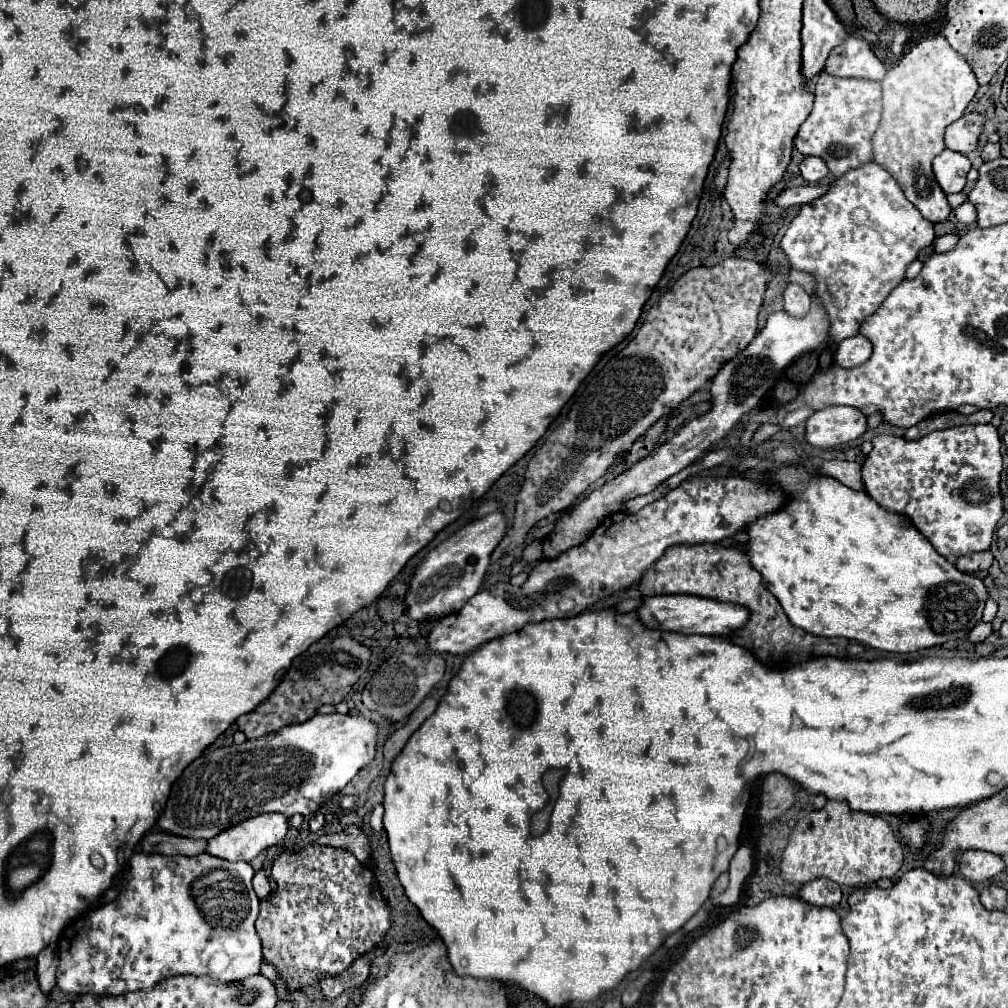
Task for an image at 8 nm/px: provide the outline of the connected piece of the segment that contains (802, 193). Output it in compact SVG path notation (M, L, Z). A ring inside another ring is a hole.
M820 183L820 185L804 185L804 187L792 187L786 189L778 195L776 205L786 209L790 205L806 205L818 197L822 197L824 193L828 193L828 189L832 187L832 183Z

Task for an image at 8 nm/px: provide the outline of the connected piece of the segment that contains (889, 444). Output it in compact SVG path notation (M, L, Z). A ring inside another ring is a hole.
M992 423L932 431L920 441L876 435L872 445L862 467L862 479L866 493L880 507L906 515L942 557L990 549L996 523L1004 515L1000 493L1002 443Z

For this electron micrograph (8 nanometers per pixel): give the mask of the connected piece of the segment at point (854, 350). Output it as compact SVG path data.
M854 335L850 339L844 339L838 343L838 353L836 353L836 363L840 367L858 367L868 361L872 355L872 343L864 335Z

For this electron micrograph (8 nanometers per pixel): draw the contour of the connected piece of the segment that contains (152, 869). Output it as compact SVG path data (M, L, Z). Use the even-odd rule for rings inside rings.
M134 853L130 863L128 863L128 871L124 871L122 879L116 881L120 885L118 897L114 899L114 903L104 905L102 909L92 911L84 921L80 923L72 923L64 929L64 933L58 939L58 953L60 953L60 965L56 971L56 979L58 979L58 987L62 991L84 995L94 993L94 995L122 995L122 993L132 993L142 991L142 989L152 989L158 981L174 977L174 975L208 975L216 981L222 983L234 983L234 981L244 981L250 975L258 975L260 973L260 965L262 965L262 945L260 945L260 937L256 935L254 929L254 921L258 917L258 903L260 899L256 897L254 889L252 889L252 877L254 877L254 869L250 867L250 863L246 861L236 861L230 863L226 859L218 859L218 857L208 857L206 853L196 855L196 857L182 857L182 855L174 855L174 857L164 857L164 855L146 855L146 853Z

